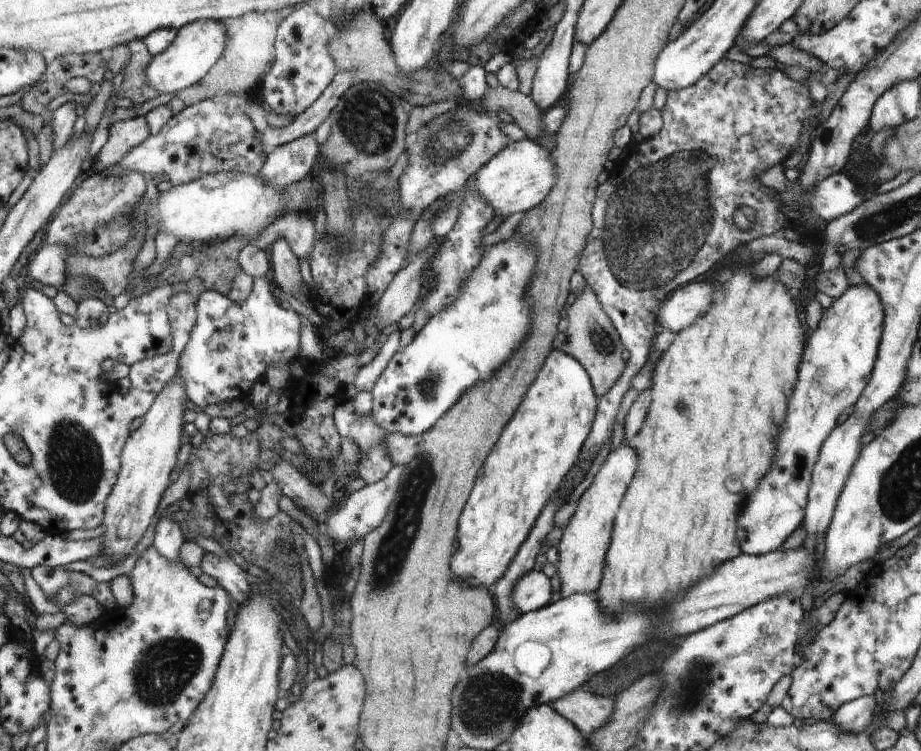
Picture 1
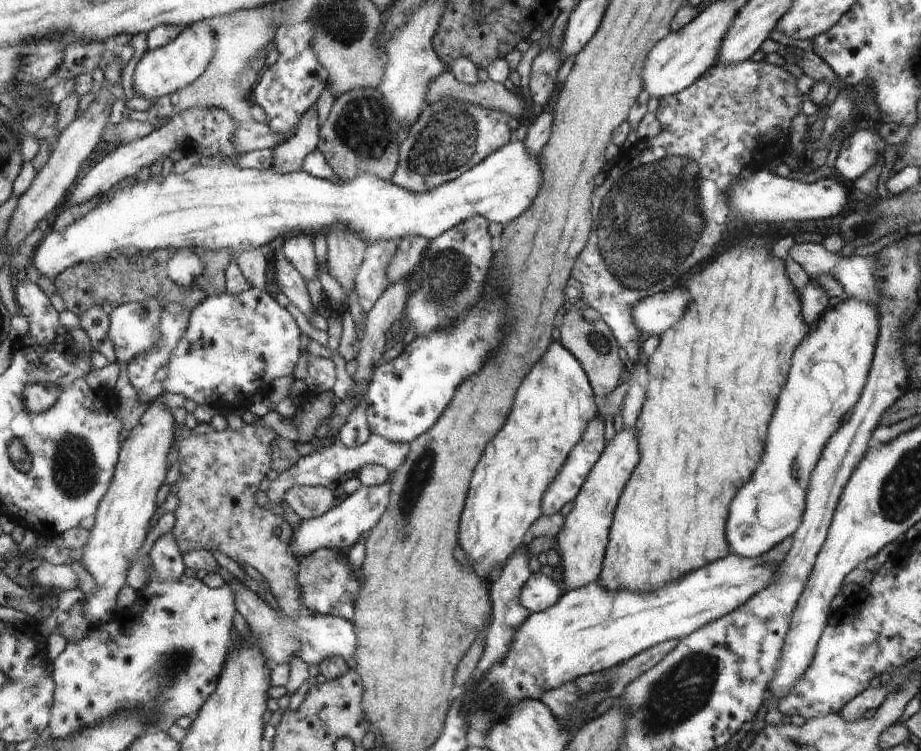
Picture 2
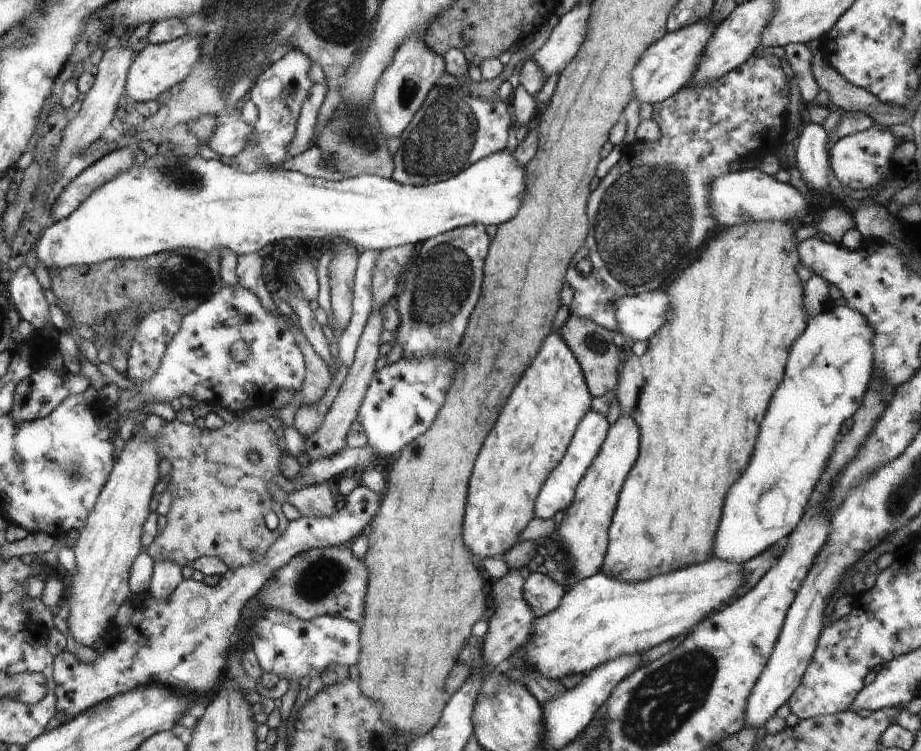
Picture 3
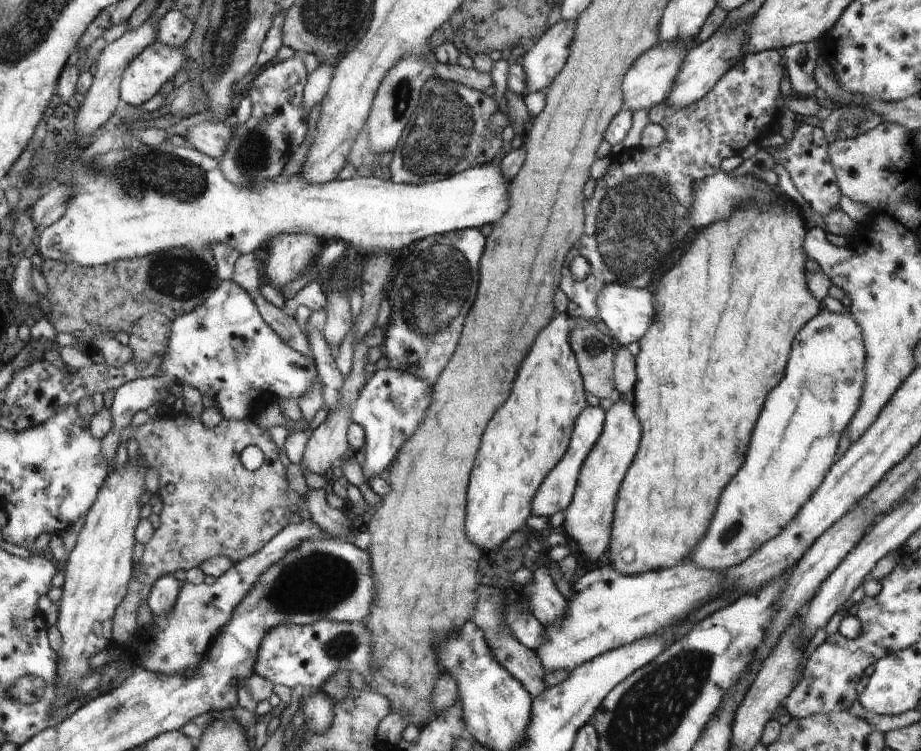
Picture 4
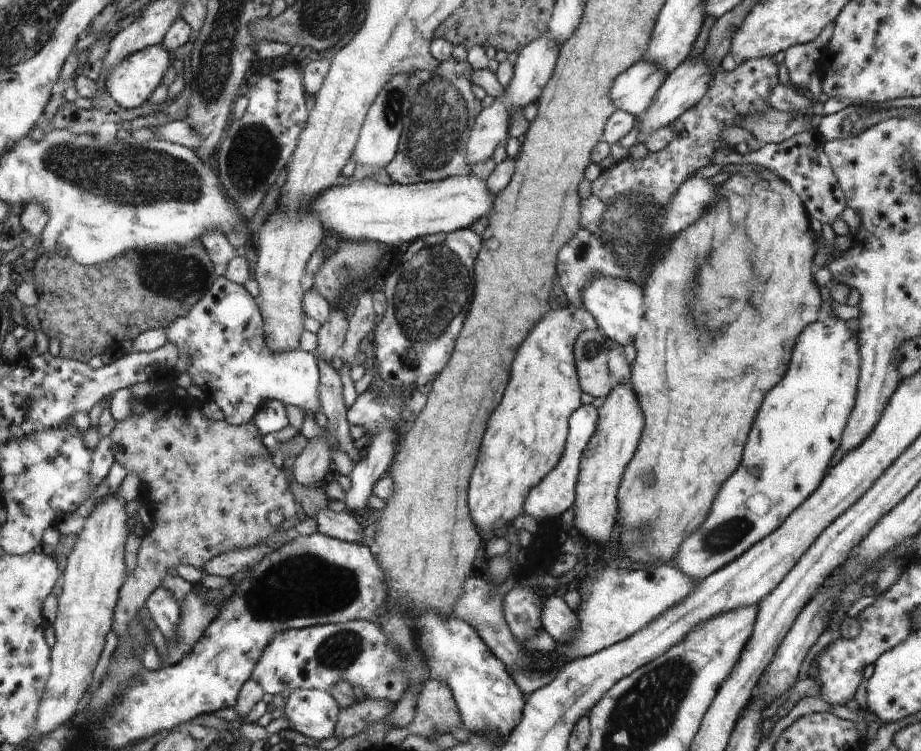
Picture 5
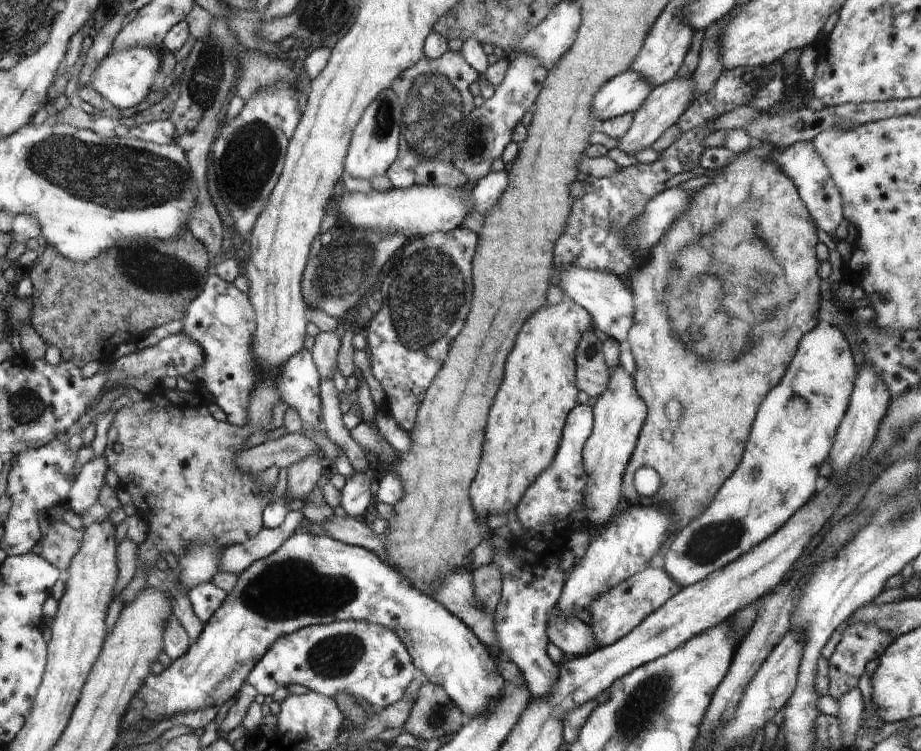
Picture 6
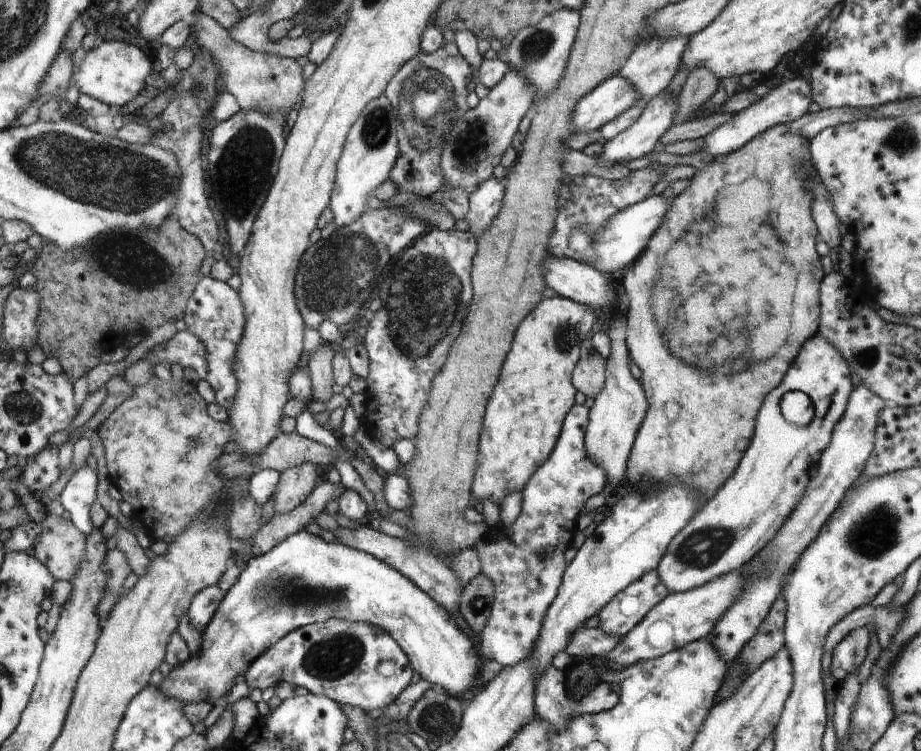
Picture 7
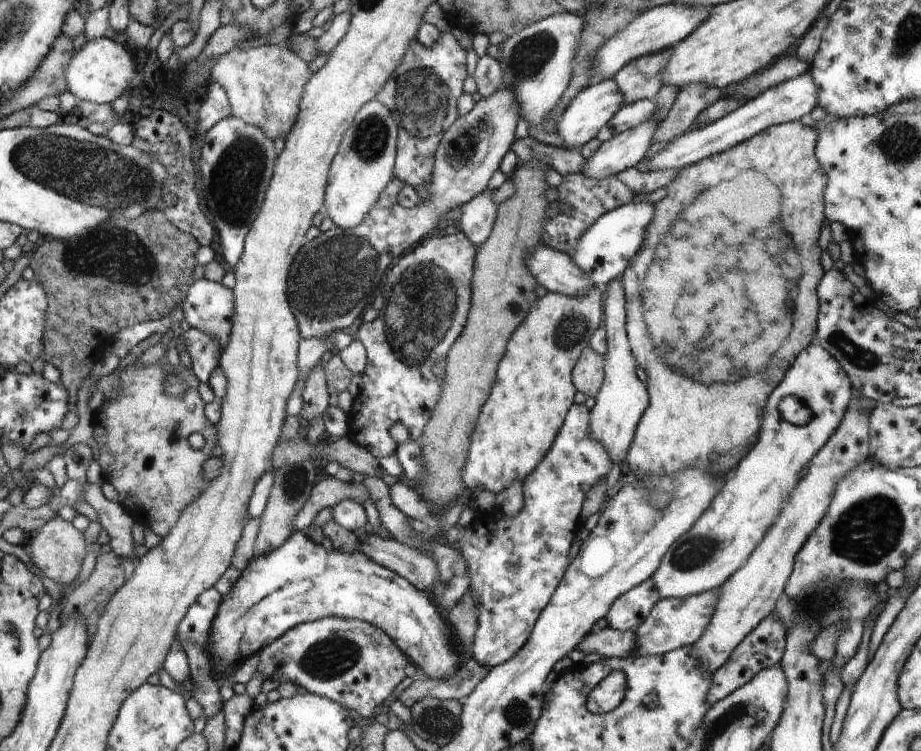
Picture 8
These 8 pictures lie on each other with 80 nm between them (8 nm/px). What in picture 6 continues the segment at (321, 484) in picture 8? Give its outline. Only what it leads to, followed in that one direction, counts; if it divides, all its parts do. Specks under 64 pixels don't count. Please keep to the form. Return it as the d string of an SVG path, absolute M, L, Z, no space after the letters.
M301 510L287 512L282 524L276 528L262 528L256 537L239 545L225 548L220 562L220 570L223 573L239 575L253 562L266 558L277 548L280 548L298 528L305 516Z

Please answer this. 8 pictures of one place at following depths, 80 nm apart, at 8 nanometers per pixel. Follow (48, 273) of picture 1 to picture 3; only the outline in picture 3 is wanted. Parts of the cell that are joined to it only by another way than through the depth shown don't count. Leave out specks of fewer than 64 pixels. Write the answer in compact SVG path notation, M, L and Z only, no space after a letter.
M158 145L156 154L150 154L146 158L146 168L133 165L125 173L116 177L113 181L108 181L101 189L97 189L90 197L87 198L72 214L66 218L56 220L55 223L43 230L43 233L35 243L36 256L42 266L48 268L69 268L80 265L91 265L104 261L106 259L144 259L151 254L166 251L177 251L178 249L196 249L204 252L210 252L214 249L228 249L235 255L245 255L248 253L258 253L258 250L264 248L266 244L274 244L274 242L286 242L292 245L302 245L306 240L320 240L320 238L328 238L332 242L342 240L351 242L359 252L374 249L383 251L392 247L407 244L421 244L428 241L429 238L437 237L438 235L448 233L452 229L468 226L469 224L482 223L484 226L488 224L502 224L508 222L510 218L516 216L516 212L522 206L522 196L526 192L526 186L529 186L529 176L527 170L519 163L519 160L513 155L513 149L504 149L502 152L491 154L489 157L483 158L481 161L476 161L468 169L457 174L456 177L449 178L445 181L432 183L429 185L415 187L414 185L402 185L395 180L384 177L378 178L378 175L373 176L356 176L347 178L348 180L328 181L316 177L310 177L299 171L289 171L285 169L258 169L251 173L245 173L238 170L232 165L226 165L222 161L205 160L200 155L191 159L178 157L174 151L171 151L164 145Z

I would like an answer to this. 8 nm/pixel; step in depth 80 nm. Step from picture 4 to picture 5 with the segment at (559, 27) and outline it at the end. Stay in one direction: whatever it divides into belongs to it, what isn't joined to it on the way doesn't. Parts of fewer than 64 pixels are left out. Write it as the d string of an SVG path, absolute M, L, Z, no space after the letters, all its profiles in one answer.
M542 34L537 41L533 41L525 49L520 50L517 59L513 60L513 77L509 85L504 88L502 95L493 97L494 102L491 106L484 108L476 116L476 120L472 124L472 134L464 140L466 142L466 146L464 146L466 148L466 162L470 166L492 158L497 146L504 144L509 138L511 114L518 109L526 108L532 102L538 101L538 98L544 93L550 78L553 77L554 66L557 65L560 50L561 46L558 46L548 34Z

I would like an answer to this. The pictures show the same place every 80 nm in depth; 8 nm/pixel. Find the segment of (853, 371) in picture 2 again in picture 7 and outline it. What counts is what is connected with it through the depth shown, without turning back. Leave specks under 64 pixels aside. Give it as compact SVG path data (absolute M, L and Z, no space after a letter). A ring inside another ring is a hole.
M821 332L811 336L800 347L791 367L786 371L782 382L766 399L766 406L761 406L762 414L758 414L758 430L754 430L750 450L742 458L742 466L738 466L738 474L730 477L722 488L690 520L676 537L670 541L668 552L661 558L657 566L657 573L662 582L669 588L669 592L683 593L690 589L697 589L716 577L737 569L745 562L754 558L764 549L778 531L789 520L794 508L802 502L809 486L810 470L816 468L818 456L828 448L832 442L833 430L840 424L841 418L848 408L849 396L852 394L852 380L850 380L850 366L843 354L821 335ZM800 391L807 394L814 407L814 416L806 430L794 430L794 424L786 422L780 408L780 401L786 392Z

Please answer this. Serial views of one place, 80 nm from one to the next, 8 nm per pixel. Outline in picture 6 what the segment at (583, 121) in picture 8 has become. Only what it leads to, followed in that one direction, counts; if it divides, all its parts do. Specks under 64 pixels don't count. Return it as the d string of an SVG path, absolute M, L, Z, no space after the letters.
M634 70L606 82L594 98L594 118L610 120L622 114L635 114L652 95L653 84Z

